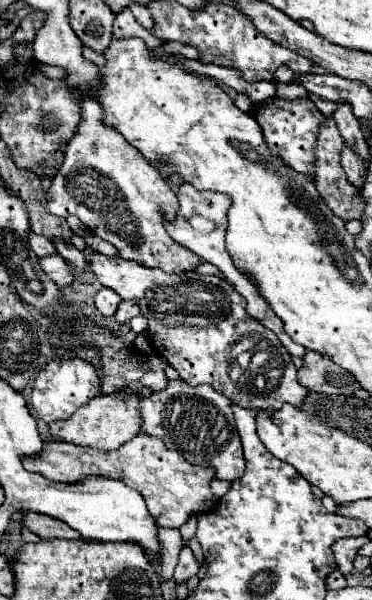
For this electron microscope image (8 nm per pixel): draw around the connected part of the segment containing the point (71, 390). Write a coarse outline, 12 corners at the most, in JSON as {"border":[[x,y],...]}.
{"border":[[53,360],[35,378],[43,422],[67,420],[101,394],[87,360]]}

